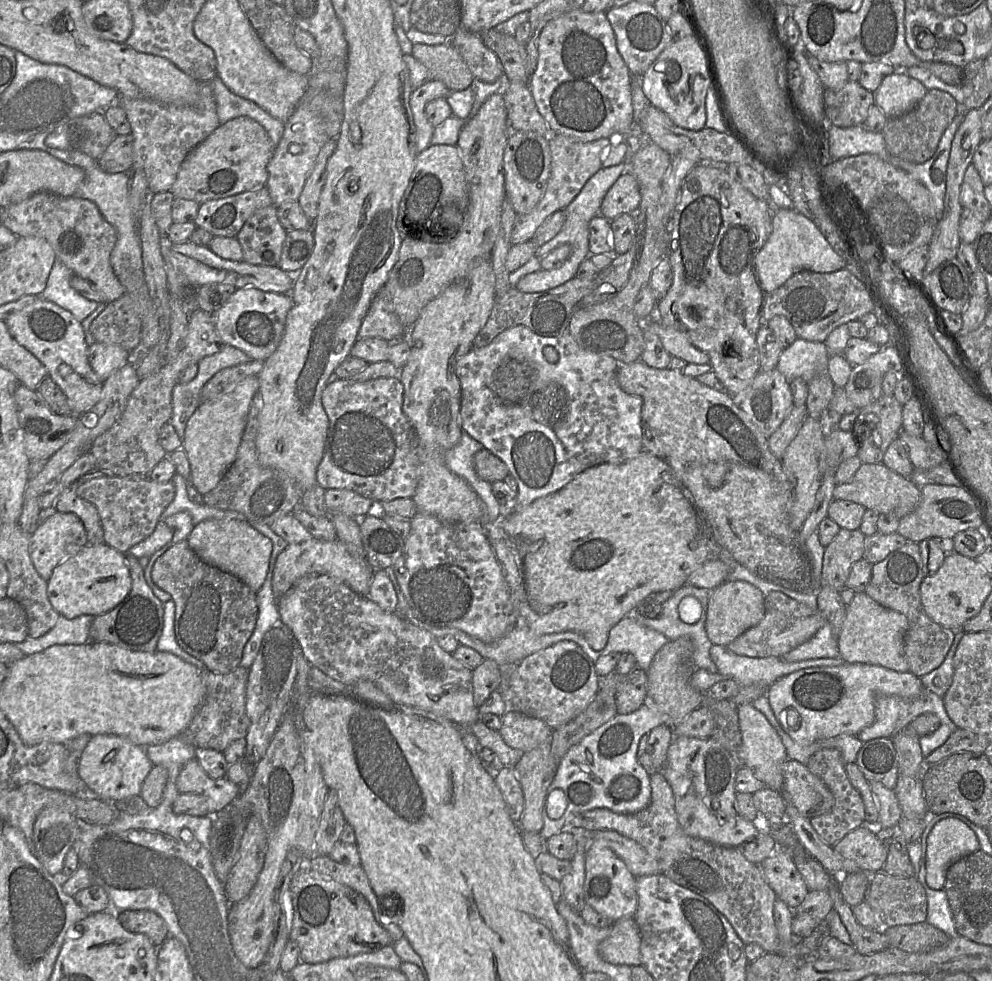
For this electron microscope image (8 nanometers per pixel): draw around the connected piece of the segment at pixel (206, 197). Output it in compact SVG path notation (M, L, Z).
M238 117L220 124L203 142L197 145L180 165L170 189L176 198L202 204L266 186L267 166L274 146L266 130L249 117Z

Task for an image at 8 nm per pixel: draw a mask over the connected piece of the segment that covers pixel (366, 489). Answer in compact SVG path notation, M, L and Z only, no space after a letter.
M398 377L364 382L338 379L327 384L321 396L329 419L323 457L316 472L317 484L327 489L346 489L374 503L414 496L421 475L420 443L415 429L403 412L404 387Z

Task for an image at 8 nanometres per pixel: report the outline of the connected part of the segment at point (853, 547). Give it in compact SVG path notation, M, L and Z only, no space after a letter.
M840 528L825 547L819 586L829 585L837 591L845 588L852 565L863 558L865 538L859 529Z

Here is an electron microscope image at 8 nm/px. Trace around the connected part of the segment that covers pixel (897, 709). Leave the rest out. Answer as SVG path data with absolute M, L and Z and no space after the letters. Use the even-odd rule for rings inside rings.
M924 689L922 694L914 699L877 697L874 722L861 730L857 738L862 742L882 737L892 738L898 731L910 726L915 718L925 713L935 714L940 723L948 725L952 732L958 728L949 718L943 698Z

